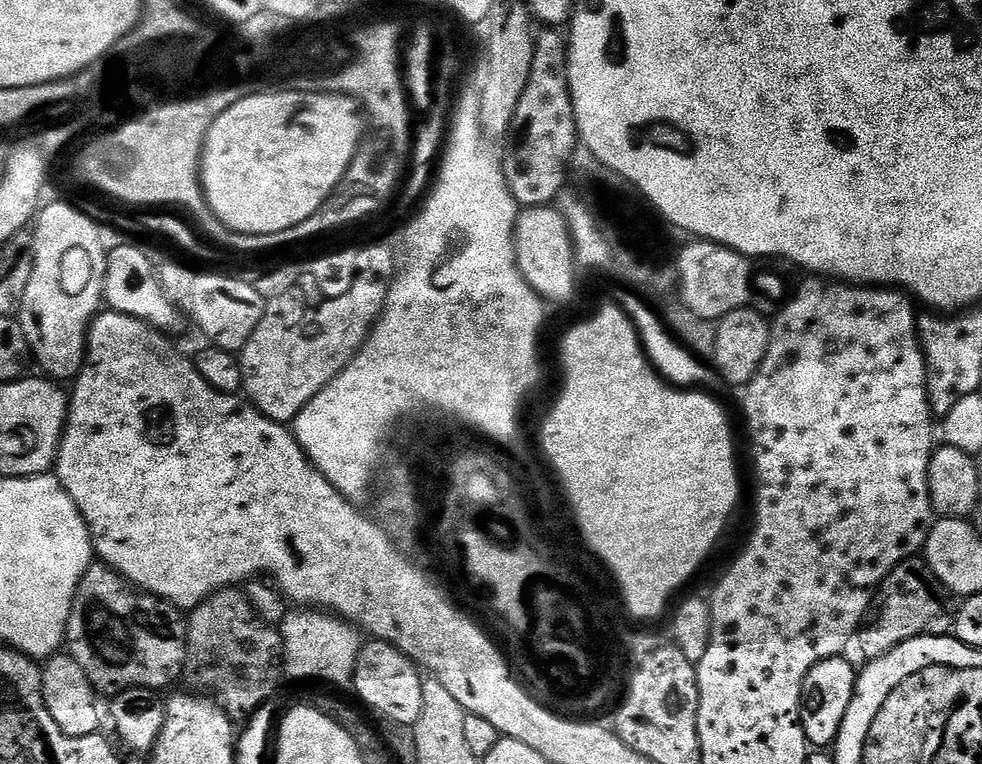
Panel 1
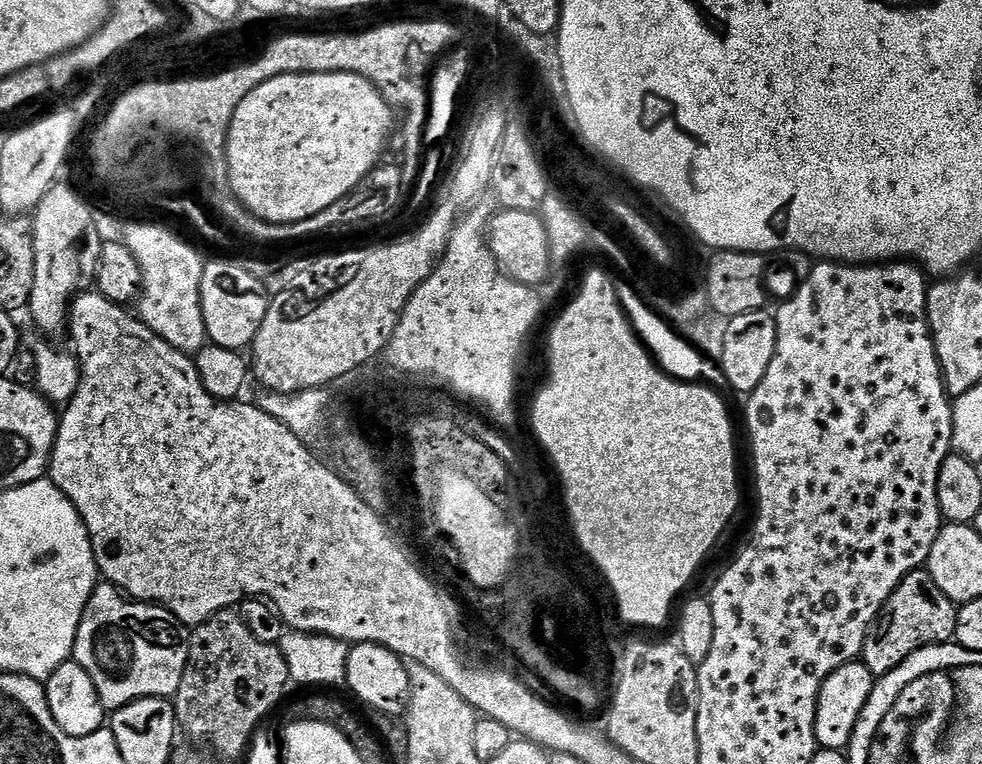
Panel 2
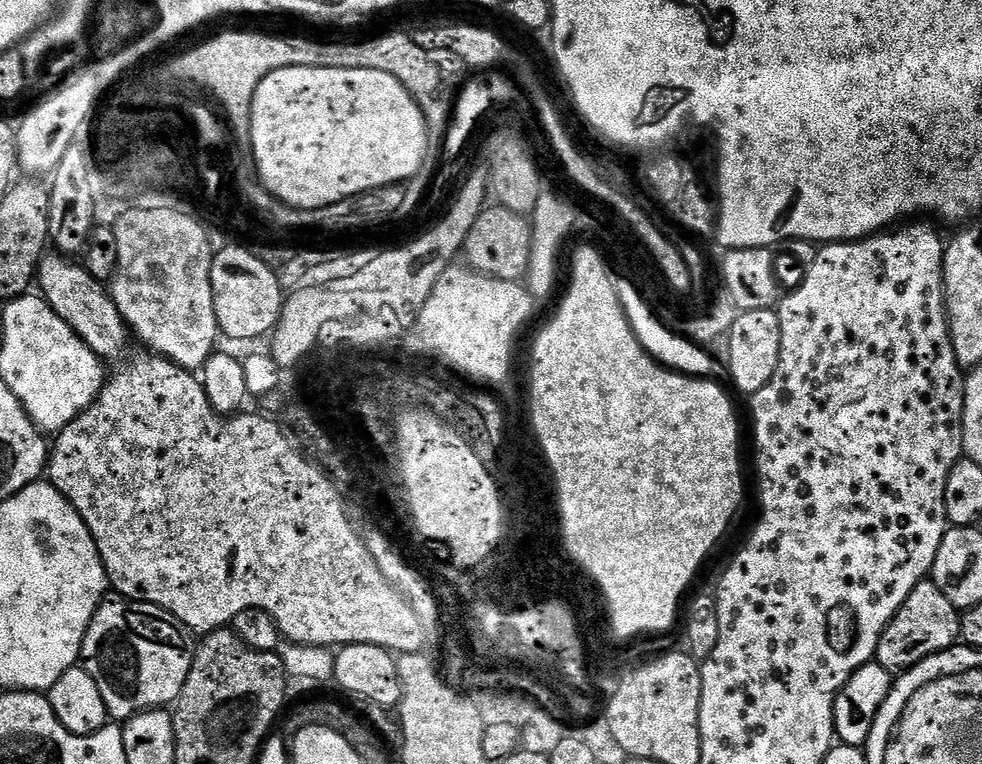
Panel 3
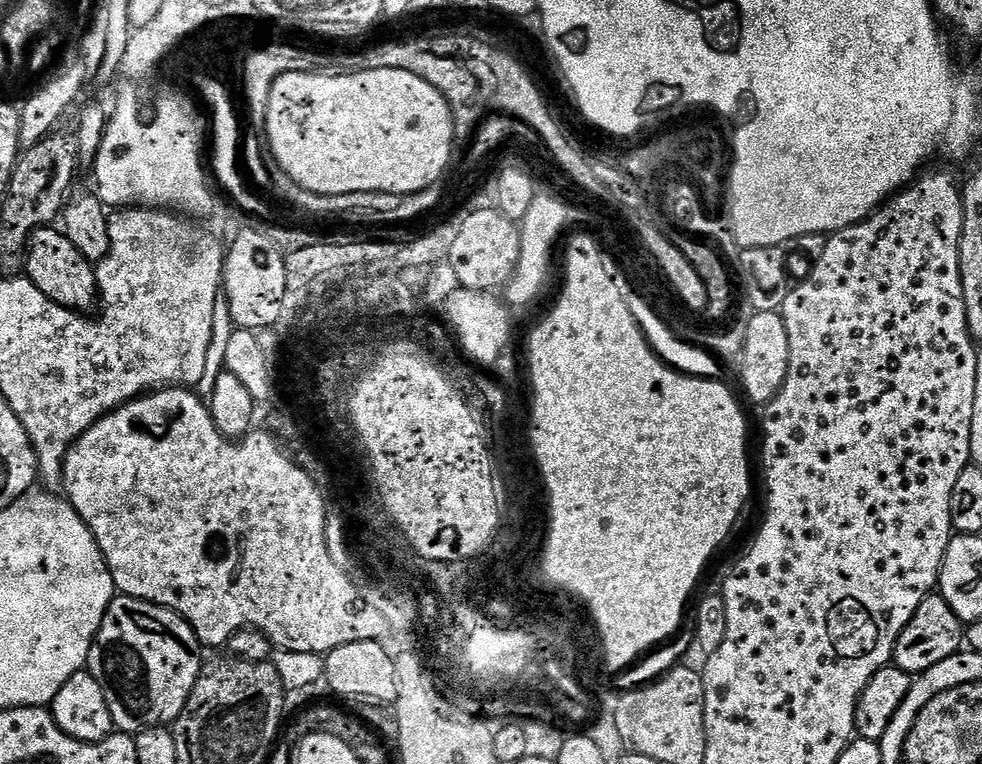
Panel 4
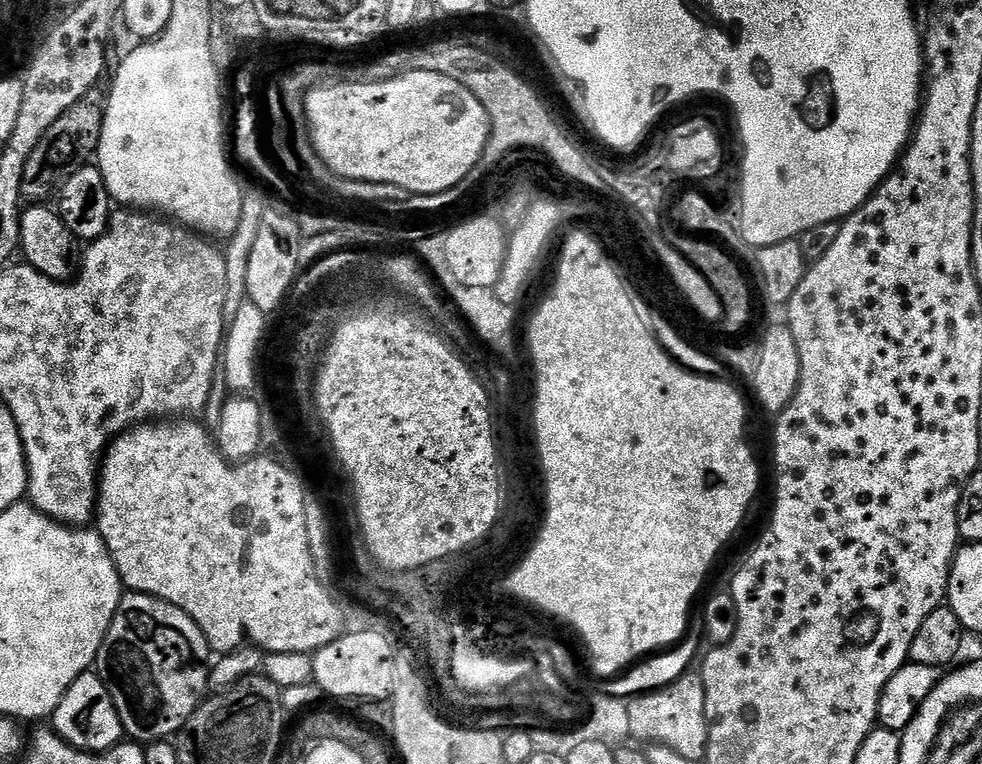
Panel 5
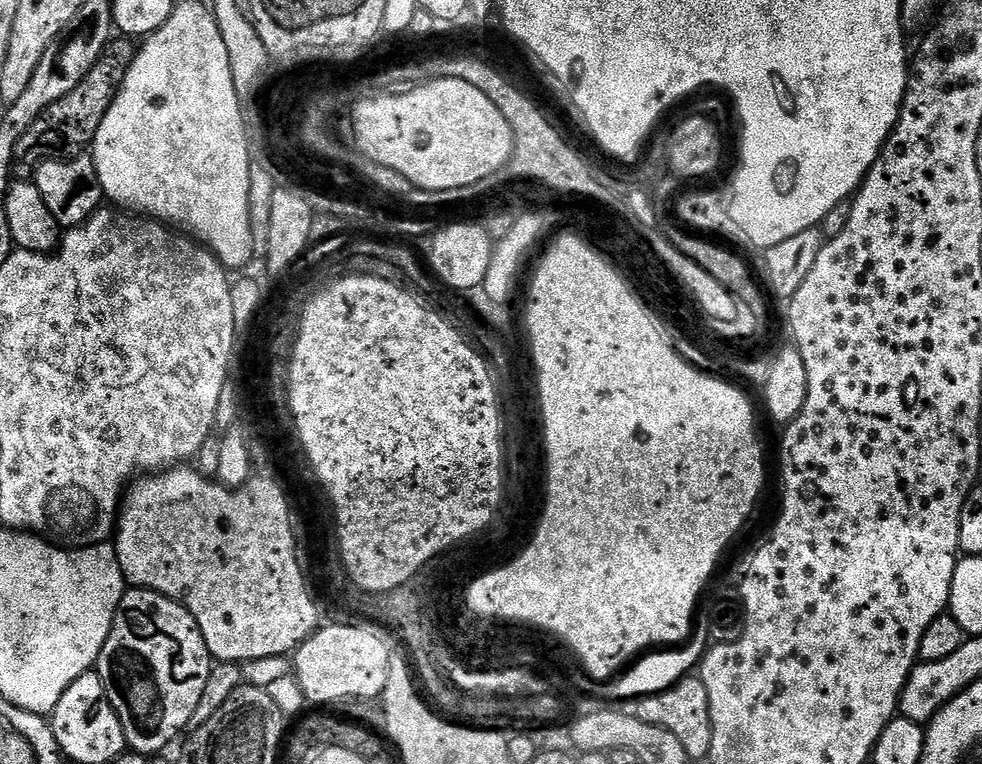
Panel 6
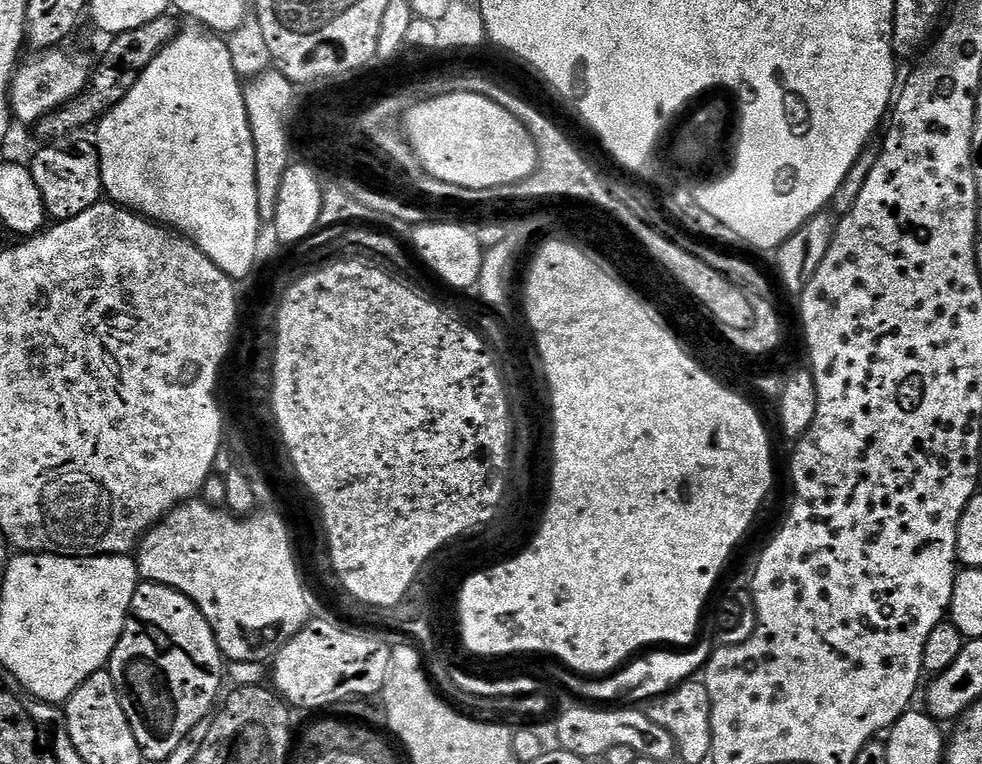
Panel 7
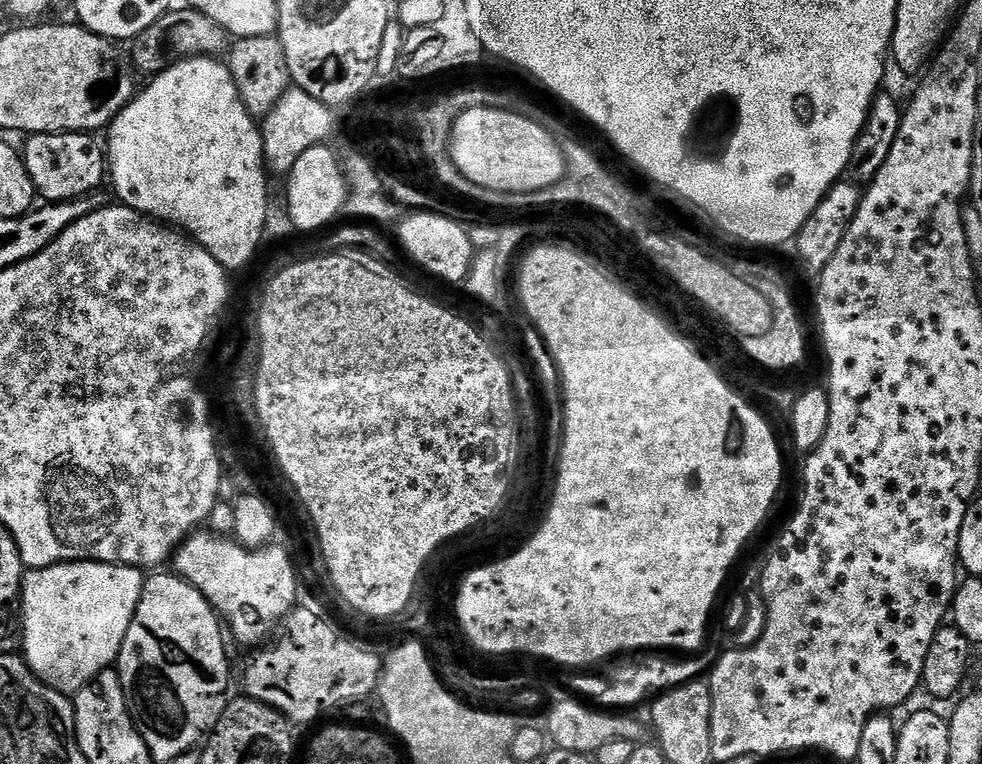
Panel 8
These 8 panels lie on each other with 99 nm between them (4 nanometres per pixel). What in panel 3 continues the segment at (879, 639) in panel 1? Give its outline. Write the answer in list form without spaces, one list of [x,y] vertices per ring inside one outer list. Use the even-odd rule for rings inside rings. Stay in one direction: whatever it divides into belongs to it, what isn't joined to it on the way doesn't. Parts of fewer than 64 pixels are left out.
[[[930,578],[921,580],[914,590],[910,590],[910,598],[902,602],[898,614],[886,626],[876,651],[875,663],[883,666],[887,672],[899,674],[910,666],[922,662],[922,658],[930,658],[930,654],[938,654],[942,650],[951,648],[961,639],[961,613],[938,590],[938,586]]]

